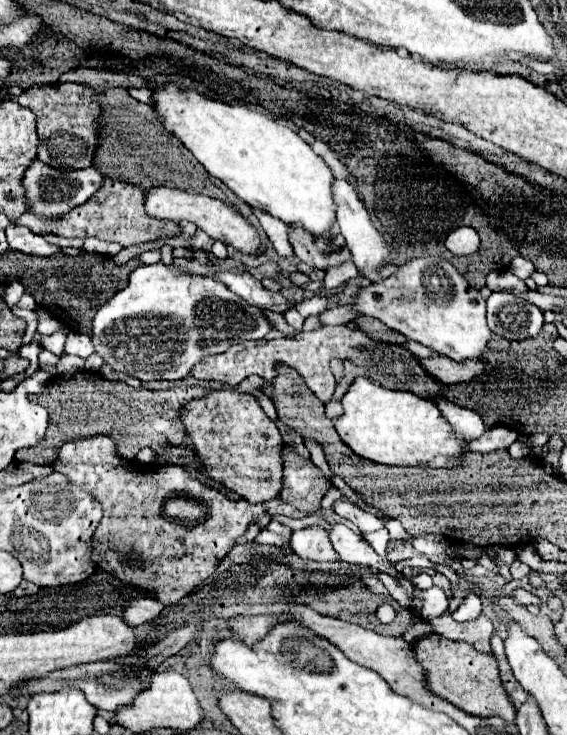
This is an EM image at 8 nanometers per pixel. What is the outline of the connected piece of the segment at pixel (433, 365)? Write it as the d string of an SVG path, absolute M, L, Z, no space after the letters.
M434 354L432 358L422 360L422 366L426 366L426 370L430 370L430 374L434 374L434 378L438 378L442 384L470 382L484 372L482 364L484 362L480 360L470 360L462 364L462 362L454 362L440 354Z

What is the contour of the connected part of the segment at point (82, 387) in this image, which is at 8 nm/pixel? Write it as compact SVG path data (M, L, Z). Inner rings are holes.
M80 370L76 376L70 378L52 376L44 392L30 396L32 402L38 402L48 410L50 430L46 432L46 438L38 442L38 446L18 450L16 460L30 464L54 464L58 460L58 450L62 448L62 442L92 438L98 434L110 436L116 442L118 456L126 460L132 460L140 448L152 444L192 448L192 440L182 426L180 414L190 400L202 398L208 392L212 390L206 386L176 386L168 390L132 388L124 382L110 382L102 378L100 372L86 370Z

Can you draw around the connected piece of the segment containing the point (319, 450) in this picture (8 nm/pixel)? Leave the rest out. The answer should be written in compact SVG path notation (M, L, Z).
M309 439L305 440L304 443L310 452L312 462L314 462L314 464L324 472L324 476L331 481L331 471L326 461L322 446Z

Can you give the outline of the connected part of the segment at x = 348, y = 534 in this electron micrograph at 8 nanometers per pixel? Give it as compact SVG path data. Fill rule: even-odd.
M332 522L330 530L328 530L328 538L344 562L354 562L354 564L362 564L362 566L376 566L388 574L394 572L394 570L388 570L386 560L382 560L374 552L374 548L360 534L352 532L346 524Z

